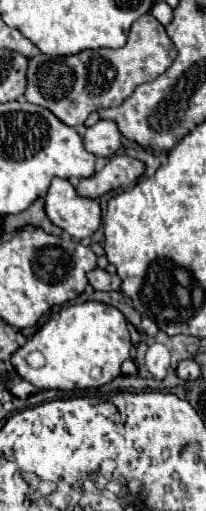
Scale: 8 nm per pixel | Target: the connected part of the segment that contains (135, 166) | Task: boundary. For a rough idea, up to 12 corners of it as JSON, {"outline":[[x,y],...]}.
{"outline":[[111,156],[101,172],[81,178],[79,196],[99,198],[133,184],[141,160]]}

